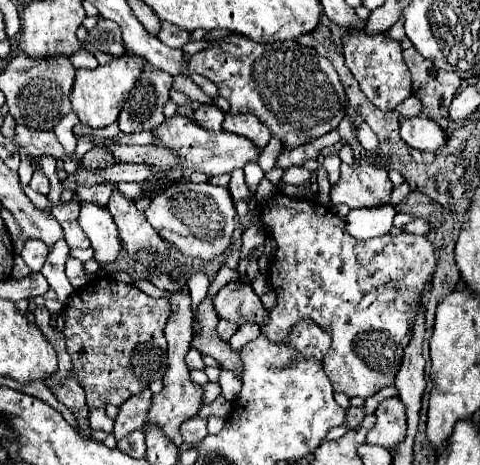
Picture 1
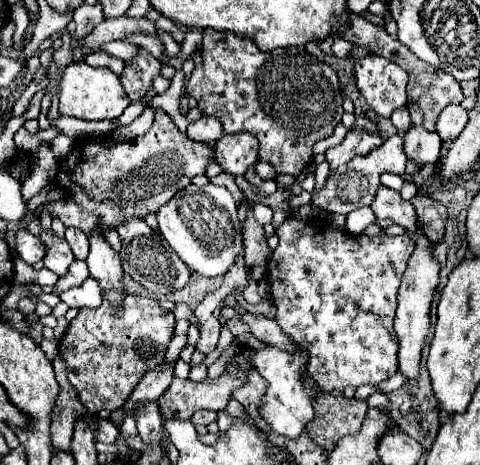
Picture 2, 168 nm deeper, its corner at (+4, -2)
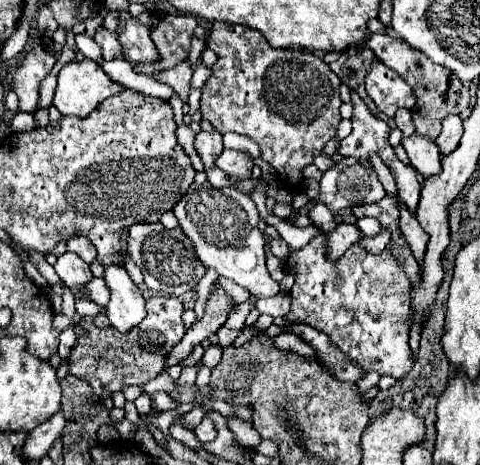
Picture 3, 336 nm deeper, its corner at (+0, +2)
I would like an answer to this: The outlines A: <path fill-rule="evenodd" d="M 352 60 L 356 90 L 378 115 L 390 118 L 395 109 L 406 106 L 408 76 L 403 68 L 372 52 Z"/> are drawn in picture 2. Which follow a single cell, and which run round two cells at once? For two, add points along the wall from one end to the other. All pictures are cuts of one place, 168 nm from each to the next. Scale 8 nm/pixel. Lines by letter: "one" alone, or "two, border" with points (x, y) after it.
A: one

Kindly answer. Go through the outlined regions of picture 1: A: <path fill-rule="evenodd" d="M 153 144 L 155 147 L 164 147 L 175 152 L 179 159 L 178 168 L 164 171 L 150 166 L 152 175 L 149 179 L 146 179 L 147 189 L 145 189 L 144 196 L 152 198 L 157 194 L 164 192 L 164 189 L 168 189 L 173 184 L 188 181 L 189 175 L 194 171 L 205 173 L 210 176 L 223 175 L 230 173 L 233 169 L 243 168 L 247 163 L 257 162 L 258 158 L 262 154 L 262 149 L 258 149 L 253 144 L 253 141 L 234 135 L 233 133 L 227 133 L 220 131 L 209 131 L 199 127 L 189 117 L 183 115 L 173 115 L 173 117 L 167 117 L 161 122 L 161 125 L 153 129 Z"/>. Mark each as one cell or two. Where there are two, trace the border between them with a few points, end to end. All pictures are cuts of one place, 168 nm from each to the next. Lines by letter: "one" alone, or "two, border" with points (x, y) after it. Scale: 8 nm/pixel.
A: one

